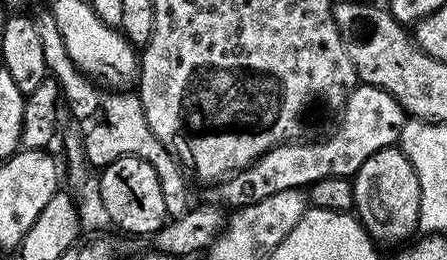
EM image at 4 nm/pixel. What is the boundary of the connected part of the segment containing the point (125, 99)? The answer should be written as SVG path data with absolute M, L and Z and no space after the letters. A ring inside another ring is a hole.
M39 16L33 18L33 23L35 24L35 28L39 31L39 40L43 40L43 60L47 60L47 68L49 69L50 75L57 79L57 85L59 87L59 94L60 97L63 99L64 105L65 102L69 105L69 114L71 117L77 121L77 126L81 131L79 131L79 137L81 140L81 145L85 151L85 161L88 163L90 167L97 166L96 168L104 168L109 166L111 163L116 160L116 158L121 158L125 154L133 154L137 158L142 158L143 160L147 160L147 164L151 164L151 168L155 168L155 172L159 176L159 184L163 188L163 196L165 197L165 209L168 211L170 215L177 216L182 213L186 209L185 206L185 178L181 173L183 173L183 167L180 162L174 158L173 153L162 144L162 142L157 139L155 136L155 132L151 132L151 128L147 124L147 116L143 112L143 104L141 103L140 97L136 93L133 94L125 94L129 92L122 92L120 89L117 88L106 88L104 85L98 84L93 81L93 79L88 78L82 70L76 66L73 61L71 60L71 56L67 56L67 48L63 44L63 36L59 32L59 28L55 24L55 20L52 16L44 16L45 18L40 18Z

